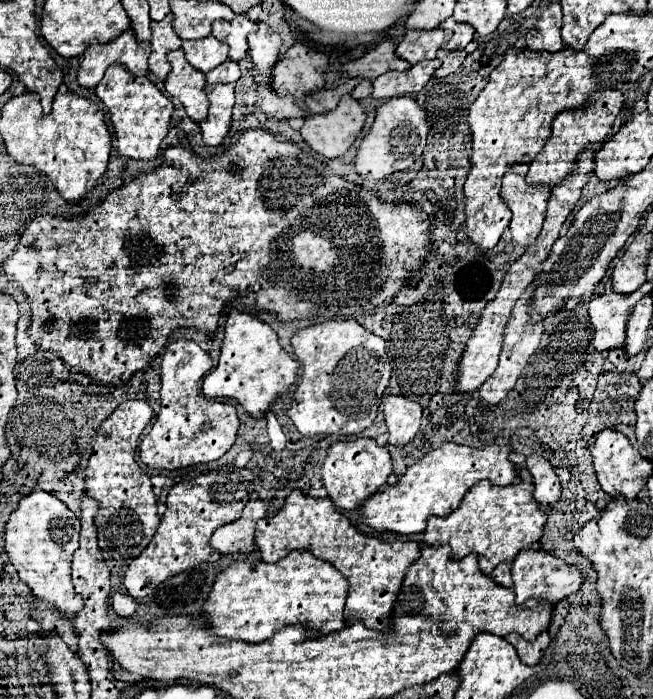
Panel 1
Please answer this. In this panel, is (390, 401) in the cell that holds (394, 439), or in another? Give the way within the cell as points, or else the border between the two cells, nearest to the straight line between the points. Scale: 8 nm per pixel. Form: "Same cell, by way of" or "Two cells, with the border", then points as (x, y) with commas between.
Same cell, by way of (393, 419)

